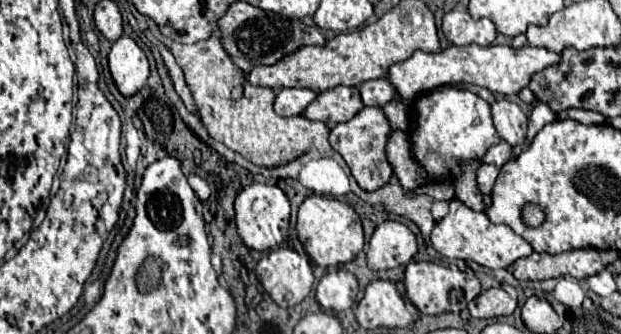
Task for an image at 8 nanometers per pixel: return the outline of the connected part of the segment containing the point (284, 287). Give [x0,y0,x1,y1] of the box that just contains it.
[255,247,315,307]

